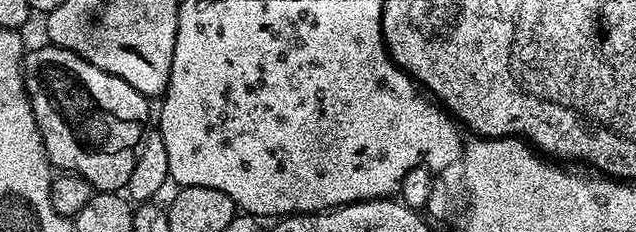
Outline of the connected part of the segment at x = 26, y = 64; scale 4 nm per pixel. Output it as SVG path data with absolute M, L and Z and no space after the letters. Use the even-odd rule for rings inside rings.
M50 42L44 45L44 48L35 48L32 52L30 49L24 55L21 67L23 86L27 90L27 100L35 115L47 159L60 173L74 172L85 178L96 193L118 193L126 189L145 135L145 128L139 124L147 120L148 97L142 96L120 76L111 76L105 70L93 66L70 48L58 48Z

